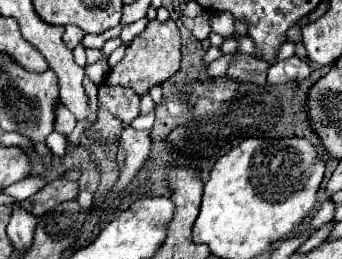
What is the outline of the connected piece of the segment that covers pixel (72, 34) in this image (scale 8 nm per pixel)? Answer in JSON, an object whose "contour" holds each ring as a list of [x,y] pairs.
{"contour":[[[65,27],[65,33],[63,33],[63,43],[69,47],[69,49],[75,49],[79,43],[81,43],[81,39],[83,39],[83,31],[81,29],[77,29],[77,27]]]}

